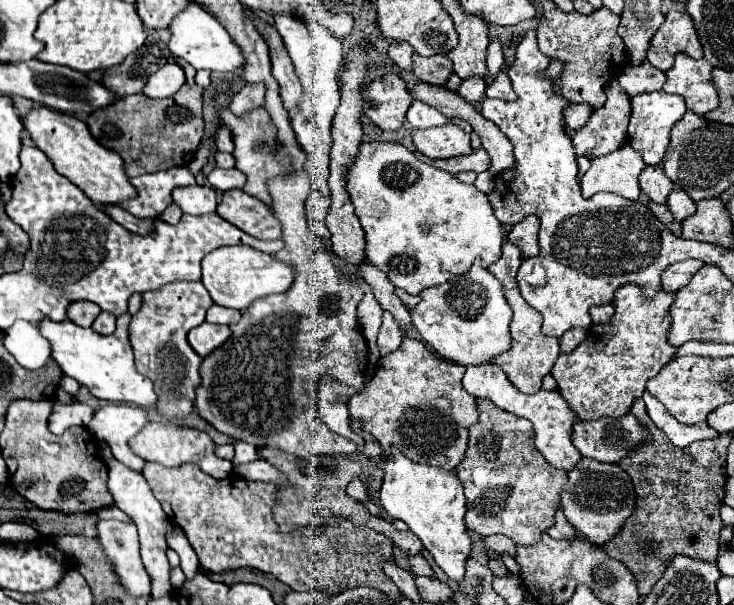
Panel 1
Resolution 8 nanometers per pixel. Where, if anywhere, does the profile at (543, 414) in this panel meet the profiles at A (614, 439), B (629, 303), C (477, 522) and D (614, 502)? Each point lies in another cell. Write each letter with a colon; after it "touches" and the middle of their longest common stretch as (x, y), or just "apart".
A: touches (573, 442)
B: touches (568, 405)
C: touches (532, 428)
D: touches (575, 465)

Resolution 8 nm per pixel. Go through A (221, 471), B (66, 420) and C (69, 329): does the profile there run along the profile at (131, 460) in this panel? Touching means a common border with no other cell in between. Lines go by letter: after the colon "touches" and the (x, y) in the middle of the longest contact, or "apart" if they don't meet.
A: touches (131, 448)
B: touches (90, 419)
C: touches (127, 403)

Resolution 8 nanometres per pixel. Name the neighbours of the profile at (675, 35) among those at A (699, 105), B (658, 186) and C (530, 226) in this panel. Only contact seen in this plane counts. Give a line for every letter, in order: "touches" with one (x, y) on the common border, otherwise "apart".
A: touches (687, 55)
B: apart
C: apart

